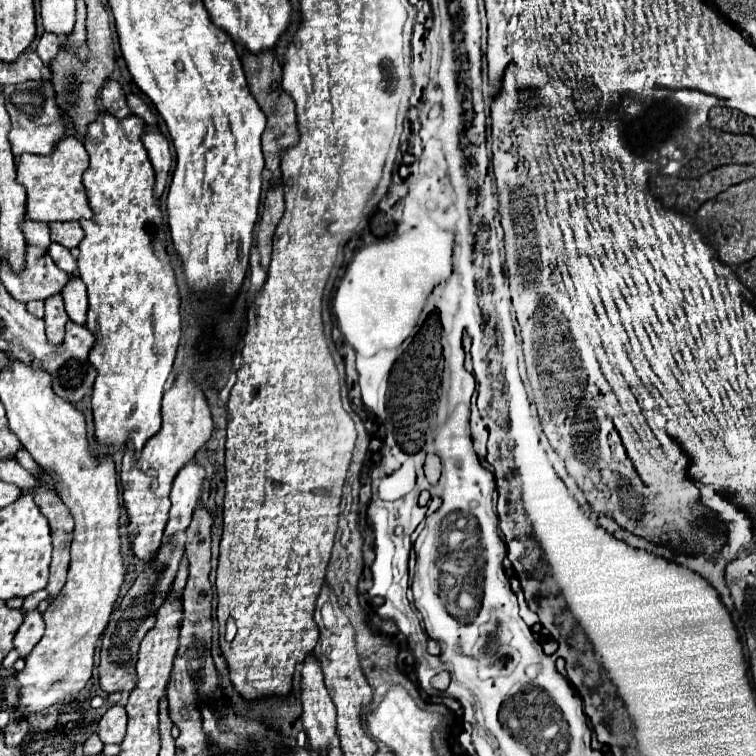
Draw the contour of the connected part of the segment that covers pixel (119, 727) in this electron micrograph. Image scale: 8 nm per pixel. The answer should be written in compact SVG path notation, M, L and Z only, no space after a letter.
M114 704L100 718L96 734L104 744L122 744L126 734L126 710L120 704Z

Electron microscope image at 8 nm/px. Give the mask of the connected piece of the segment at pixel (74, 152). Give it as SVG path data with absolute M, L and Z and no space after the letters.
M74 136L62 138L56 150L48 156L22 154L18 160L18 182L26 188L26 214L36 222L68 222L92 218L82 174L88 168L88 152Z

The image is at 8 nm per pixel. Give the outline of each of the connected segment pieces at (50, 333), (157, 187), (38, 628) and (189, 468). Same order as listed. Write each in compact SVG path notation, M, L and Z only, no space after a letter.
M54 294L52 298L46 300L44 322L46 322L46 336L48 336L48 340L52 344L60 344L62 338L64 338L64 326L68 322L68 314L64 310L62 294Z
M146 128L146 134L142 136L142 142L148 150L150 162L154 166L156 172L156 184L154 184L154 198L158 200L166 188L166 180L168 180L168 172L170 172L170 164L172 164L172 156L170 156L170 148L168 148L168 140L158 132L158 130L150 130Z
M38 610L26 612L22 626L18 628L18 632L14 636L14 648L18 650L20 658L26 658L30 654L30 650L36 646L36 642L42 638L42 634L44 634L42 614Z
M194 460L188 462L178 472L170 492L172 508L170 508L170 518L166 524L166 534L174 534L188 528L192 514L200 502L202 482L204 482L204 468Z

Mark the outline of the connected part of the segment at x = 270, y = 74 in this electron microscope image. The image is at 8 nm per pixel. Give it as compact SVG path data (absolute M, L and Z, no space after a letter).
M244 52L242 64L244 64L244 72L246 72L250 92L256 98L256 102L260 104L266 118L268 118L266 130L262 134L262 150L264 150L264 158L266 158L266 170L272 172L270 184L276 186L276 184L280 184L280 178L282 178L282 172L280 172L282 154L284 154L284 150L294 146L298 142L298 136L300 136L298 126L296 126L294 100L282 90L282 66L278 64L274 52L262 52L262 54Z

